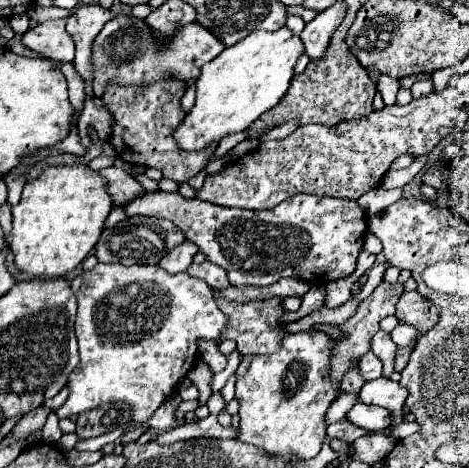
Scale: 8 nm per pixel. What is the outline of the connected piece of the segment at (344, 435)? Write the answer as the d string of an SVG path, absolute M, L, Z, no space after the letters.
M339 420L339 422L335 422L335 424L331 424L331 426L327 428L327 436L329 436L329 438L339 438L339 440L343 440L343 442L347 442L347 444L353 444L353 442L355 442L357 438L361 438L363 434L365 434L365 430L353 426L353 424L347 422L347 420Z

